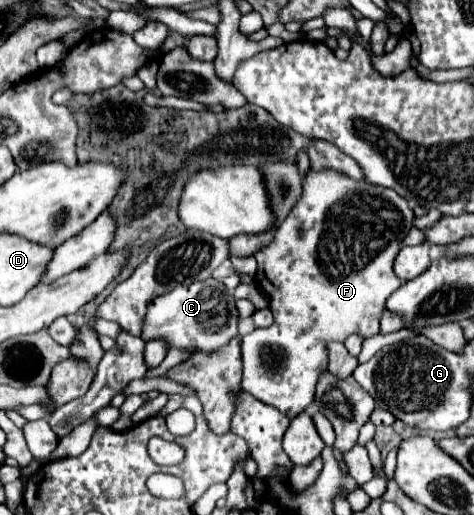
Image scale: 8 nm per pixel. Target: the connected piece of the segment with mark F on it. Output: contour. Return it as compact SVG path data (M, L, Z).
M310 170L302 188L304 194L280 224L272 242L254 254L258 262L256 284L270 294L274 324L256 328L242 338L242 390L278 408L288 418L298 416L312 404L318 370L326 366L326 342L344 342L350 334L368 338L380 332L384 304L388 296L402 286L402 280L392 270L392 262L414 220L408 202L394 190L370 182L350 182L350 178L334 174L334 170Z

